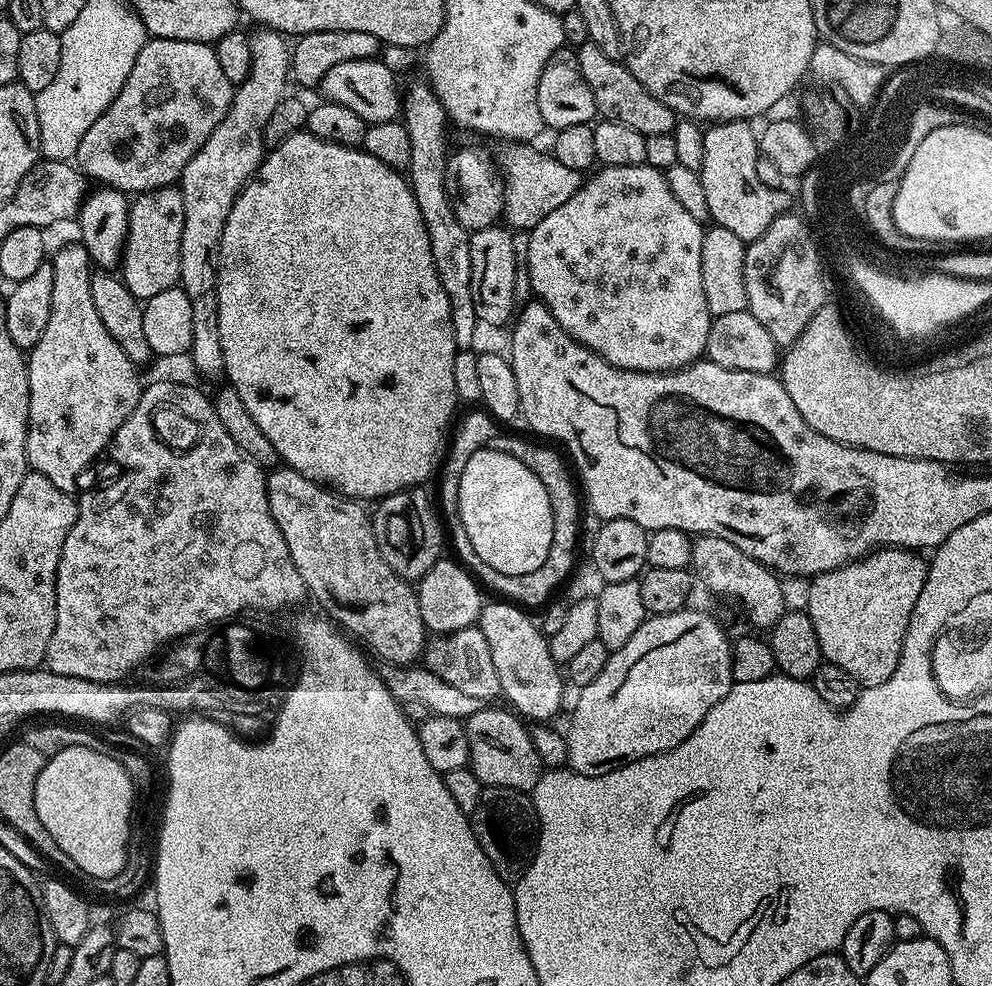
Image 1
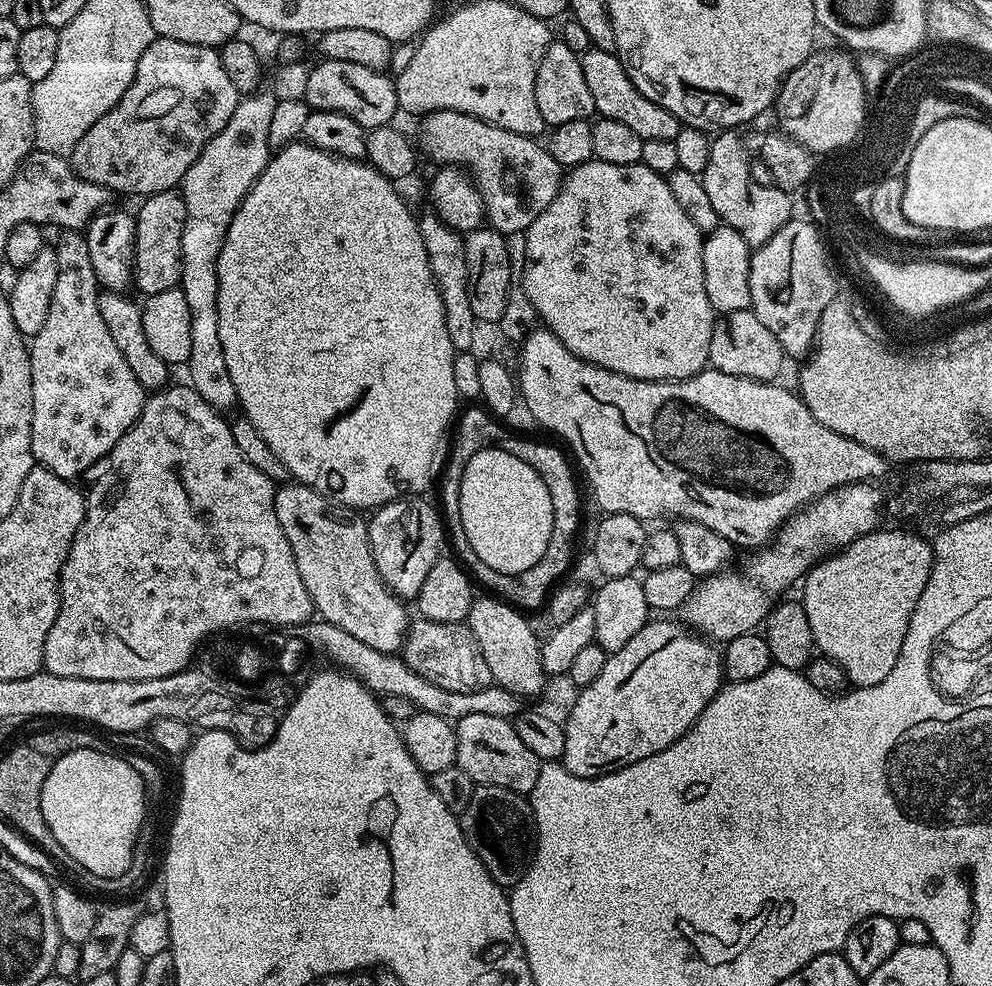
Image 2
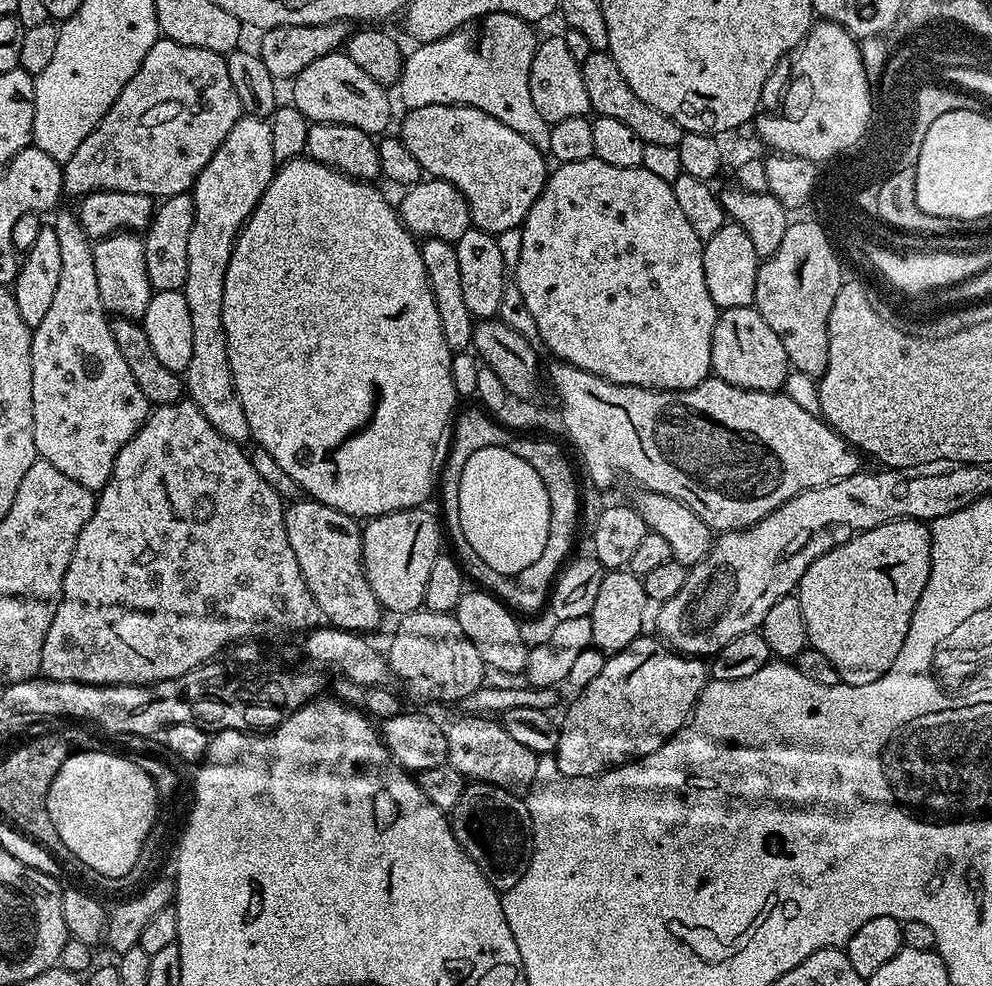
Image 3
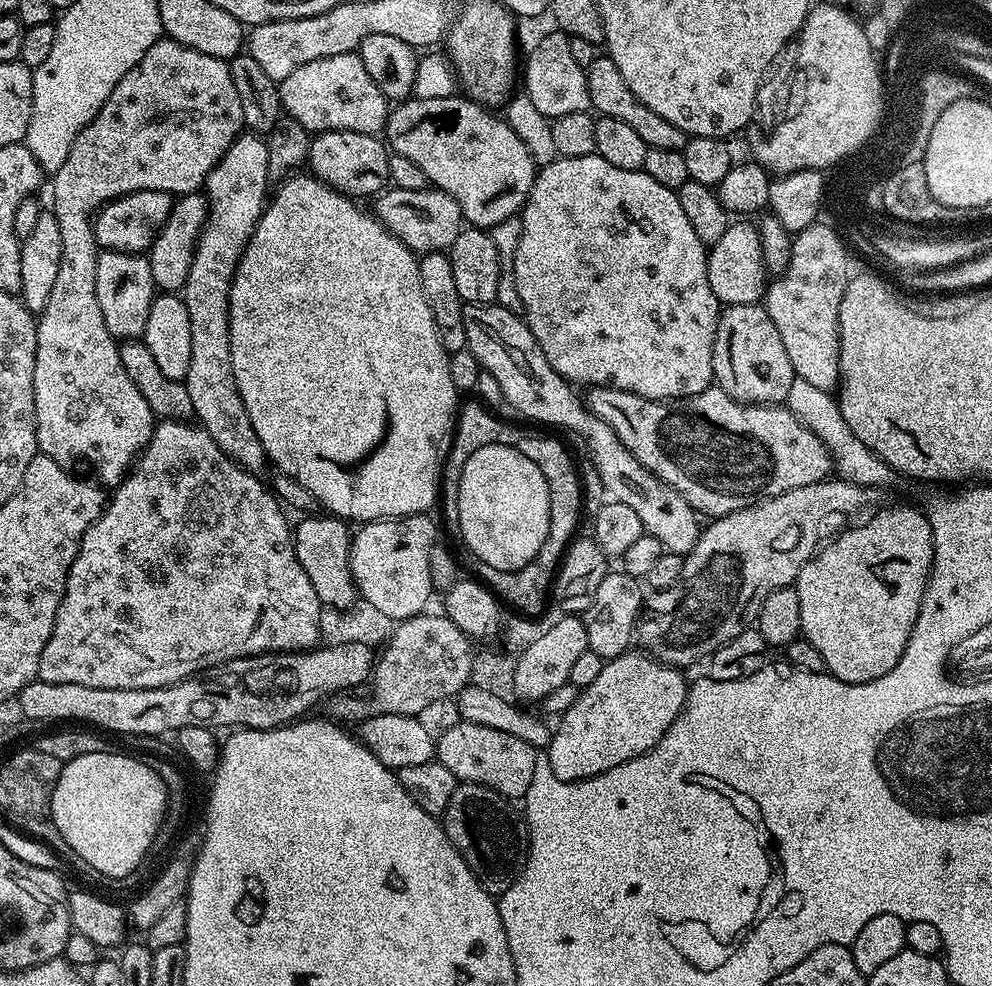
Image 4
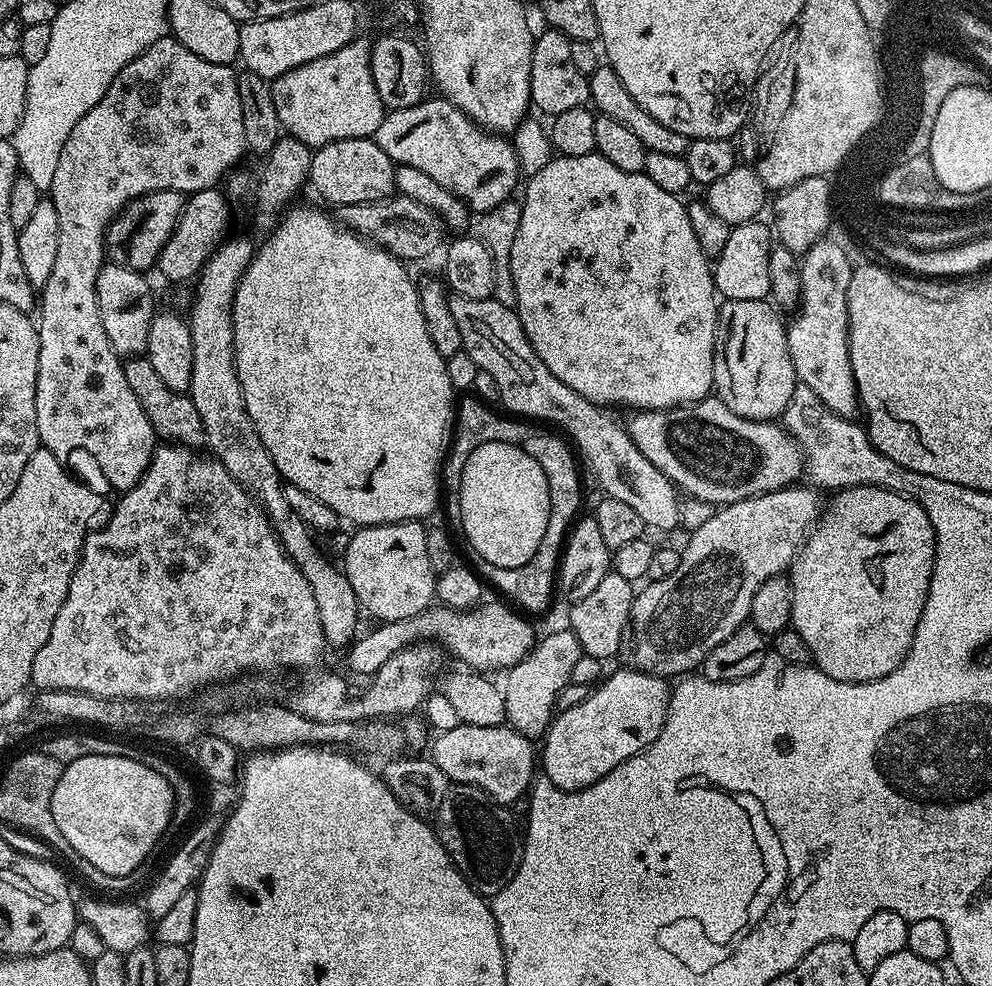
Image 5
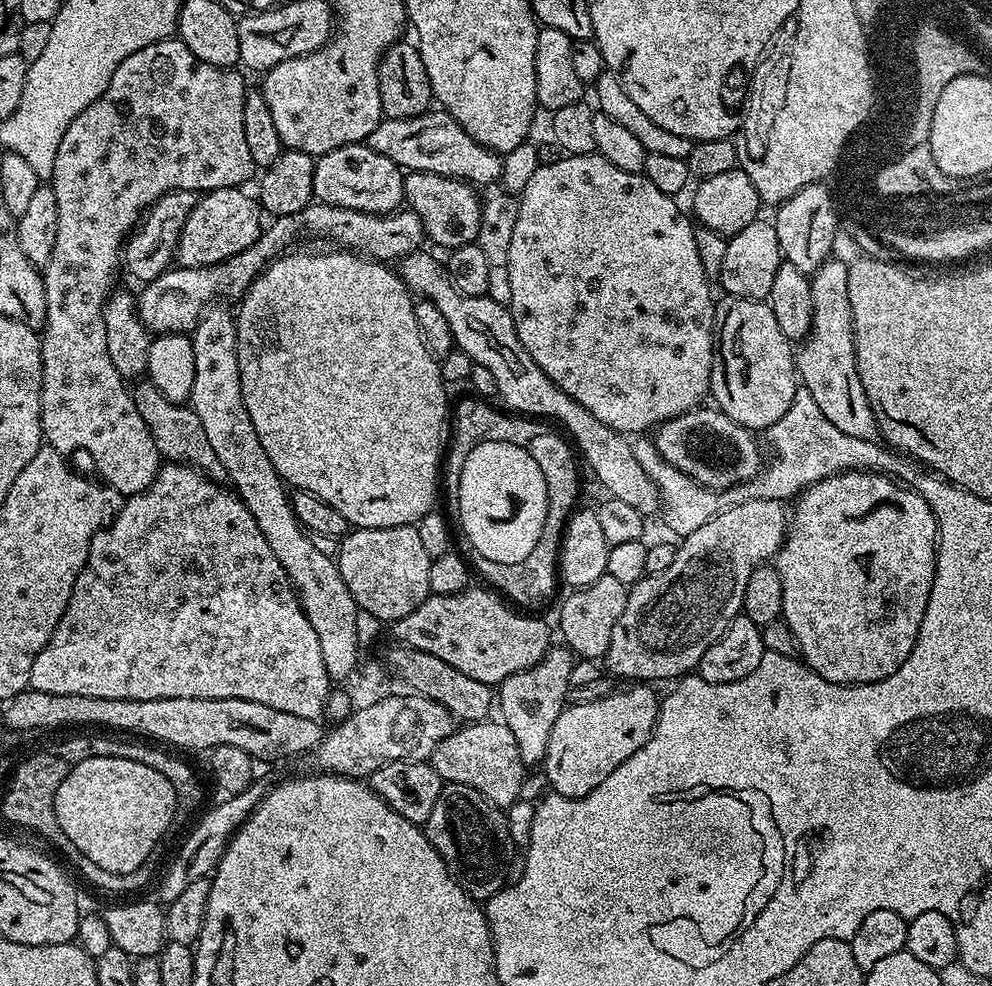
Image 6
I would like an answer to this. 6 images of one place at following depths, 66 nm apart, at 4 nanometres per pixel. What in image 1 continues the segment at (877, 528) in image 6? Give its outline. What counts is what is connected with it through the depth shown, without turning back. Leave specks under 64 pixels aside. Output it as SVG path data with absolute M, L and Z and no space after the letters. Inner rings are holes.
M877 548L862 560L811 577L806 611L818 634L821 657L842 666L864 688L886 682L898 666L910 614L928 577L928 564L920 556L907 548Z

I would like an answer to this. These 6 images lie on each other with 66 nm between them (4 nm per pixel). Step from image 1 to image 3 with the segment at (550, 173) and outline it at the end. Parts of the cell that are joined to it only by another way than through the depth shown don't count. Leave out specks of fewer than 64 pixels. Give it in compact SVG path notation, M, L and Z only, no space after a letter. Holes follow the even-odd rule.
M422 106L411 109L407 115L398 129L400 141L404 143L406 150L410 150L410 154L414 154L418 166L429 177L450 182L464 195L475 227L483 232L499 234L523 225L524 219L530 214L530 208L534 206L538 194L542 194L544 184L548 181L550 164L545 153L526 142L522 134L510 130L510 126L498 122L498 118L474 106Z

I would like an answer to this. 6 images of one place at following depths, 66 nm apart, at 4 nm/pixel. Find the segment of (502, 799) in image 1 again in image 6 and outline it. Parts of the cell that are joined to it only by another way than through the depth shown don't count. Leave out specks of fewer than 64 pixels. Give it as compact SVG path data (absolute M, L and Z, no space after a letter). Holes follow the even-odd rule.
M444 784L438 802L434 802L434 810L430 810L430 818L422 826L430 846L438 850L442 862L446 862L462 890L466 890L466 894L477 902L487 902L505 887L507 881L504 879L508 876L508 863L512 860L512 832L508 829L508 820L504 816L507 815L485 796L478 794L478 790L461 784Z

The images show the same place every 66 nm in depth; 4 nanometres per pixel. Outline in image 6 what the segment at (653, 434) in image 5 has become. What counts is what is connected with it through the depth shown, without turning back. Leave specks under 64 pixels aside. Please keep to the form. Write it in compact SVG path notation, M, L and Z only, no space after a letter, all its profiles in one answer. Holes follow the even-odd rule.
M697 406L659 425L654 432L656 451L670 466L682 470L703 488L727 490L756 479L762 471L762 460L760 464L760 448L752 437L753 429L734 422L715 406L704 407Z

